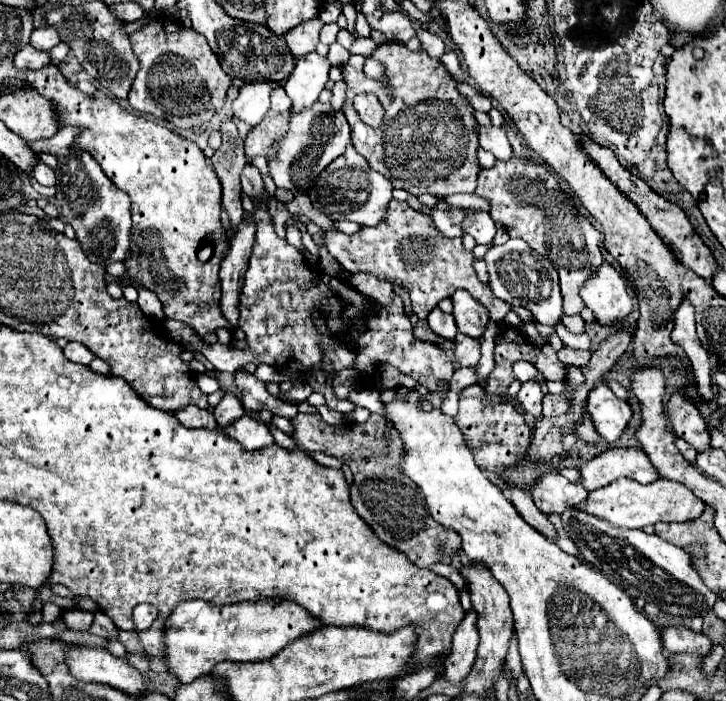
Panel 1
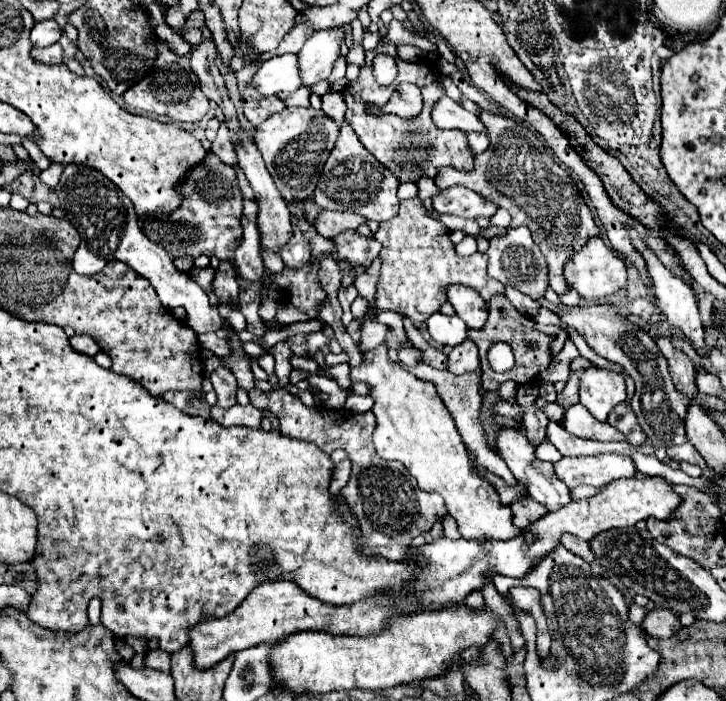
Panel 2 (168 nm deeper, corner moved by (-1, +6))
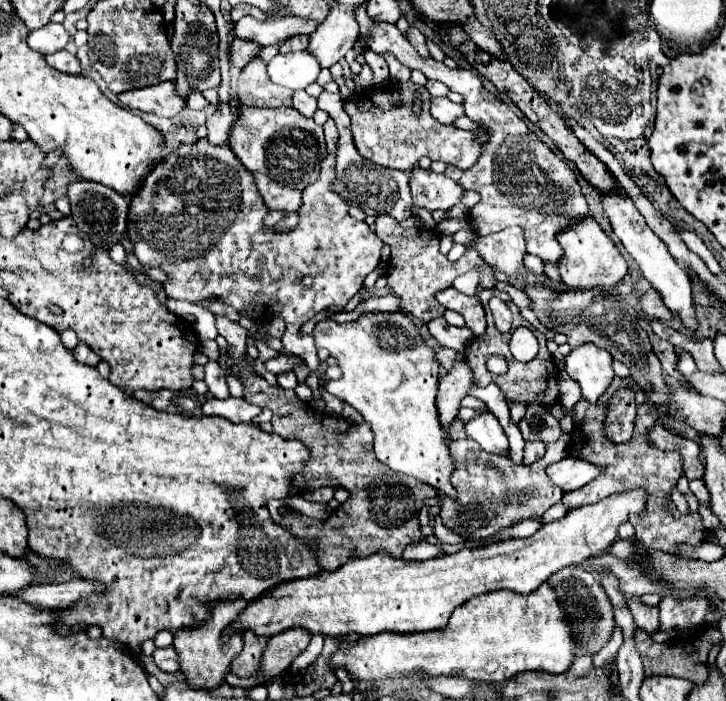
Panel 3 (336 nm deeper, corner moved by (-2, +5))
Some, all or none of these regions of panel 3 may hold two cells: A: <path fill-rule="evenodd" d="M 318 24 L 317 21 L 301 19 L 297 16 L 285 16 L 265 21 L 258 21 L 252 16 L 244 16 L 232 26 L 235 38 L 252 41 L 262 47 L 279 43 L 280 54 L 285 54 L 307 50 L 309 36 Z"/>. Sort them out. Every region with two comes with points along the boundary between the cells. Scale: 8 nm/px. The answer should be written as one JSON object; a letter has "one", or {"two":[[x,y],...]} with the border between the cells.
{"A":{"two":[[308,36],[302,33],[293,34],[286,37],[279,44]]}}

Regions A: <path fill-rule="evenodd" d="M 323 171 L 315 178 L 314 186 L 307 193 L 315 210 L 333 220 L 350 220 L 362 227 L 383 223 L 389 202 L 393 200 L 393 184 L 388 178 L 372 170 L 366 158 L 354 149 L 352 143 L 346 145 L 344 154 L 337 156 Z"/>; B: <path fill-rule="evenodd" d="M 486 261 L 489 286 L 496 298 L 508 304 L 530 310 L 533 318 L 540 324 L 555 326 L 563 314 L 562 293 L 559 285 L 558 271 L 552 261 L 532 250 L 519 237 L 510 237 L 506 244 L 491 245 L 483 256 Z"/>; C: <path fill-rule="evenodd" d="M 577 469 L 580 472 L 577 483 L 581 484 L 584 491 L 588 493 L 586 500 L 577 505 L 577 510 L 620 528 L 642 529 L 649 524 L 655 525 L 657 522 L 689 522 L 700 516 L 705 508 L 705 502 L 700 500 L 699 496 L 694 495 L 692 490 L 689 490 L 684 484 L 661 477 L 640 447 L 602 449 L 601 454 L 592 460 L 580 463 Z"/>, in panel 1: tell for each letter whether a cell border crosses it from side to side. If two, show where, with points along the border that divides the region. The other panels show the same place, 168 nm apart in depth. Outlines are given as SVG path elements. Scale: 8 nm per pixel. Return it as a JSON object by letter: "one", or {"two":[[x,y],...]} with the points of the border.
{"A":"one","B":"one","C":{"two":[[660,476],[649,483],[639,483],[634,479],[620,476],[614,481],[588,493]]}}

